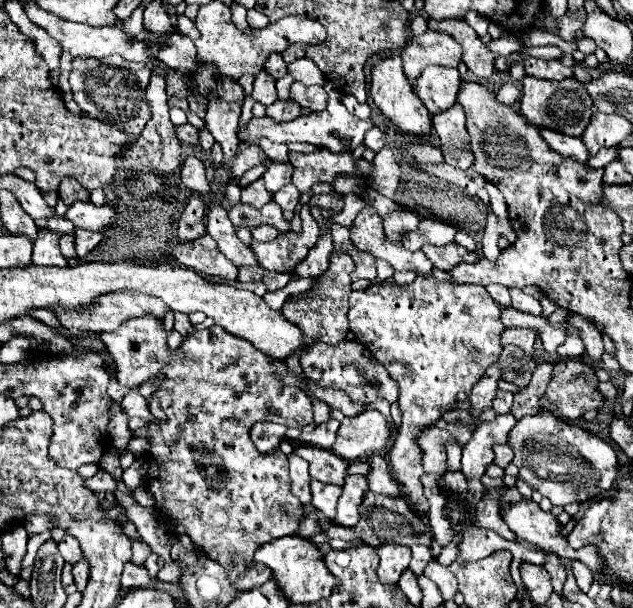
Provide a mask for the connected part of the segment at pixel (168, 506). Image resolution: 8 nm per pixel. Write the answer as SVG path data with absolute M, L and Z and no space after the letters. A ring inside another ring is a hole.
M143 315L139 319L129 319L111 333L103 333L101 341L107 345L111 357L117 363L117 381L125 387L133 389L149 379L155 379L163 371L165 379L155 395L161 403L161 409L167 413L167 423L149 423L151 457L147 489L153 495L157 509L185 525L187 535L195 547L223 565L237 591L249 591L251 587L269 581L271 571L267 571L263 563L255 563L255 551L271 539L295 535L301 519L305 517L305 511L301 501L289 491L291 483L285 454L278 448L269 453L257 451L251 443L249 429L257 421L273 421L285 427L305 427L313 423L311 399L301 389L283 387L273 377L273 367L277 365L275 359L251 347L251 343L245 339L223 331L219 325L195 331L175 351L171 351L163 321L155 319L155 315ZM241 375L251 377L241 385Z

